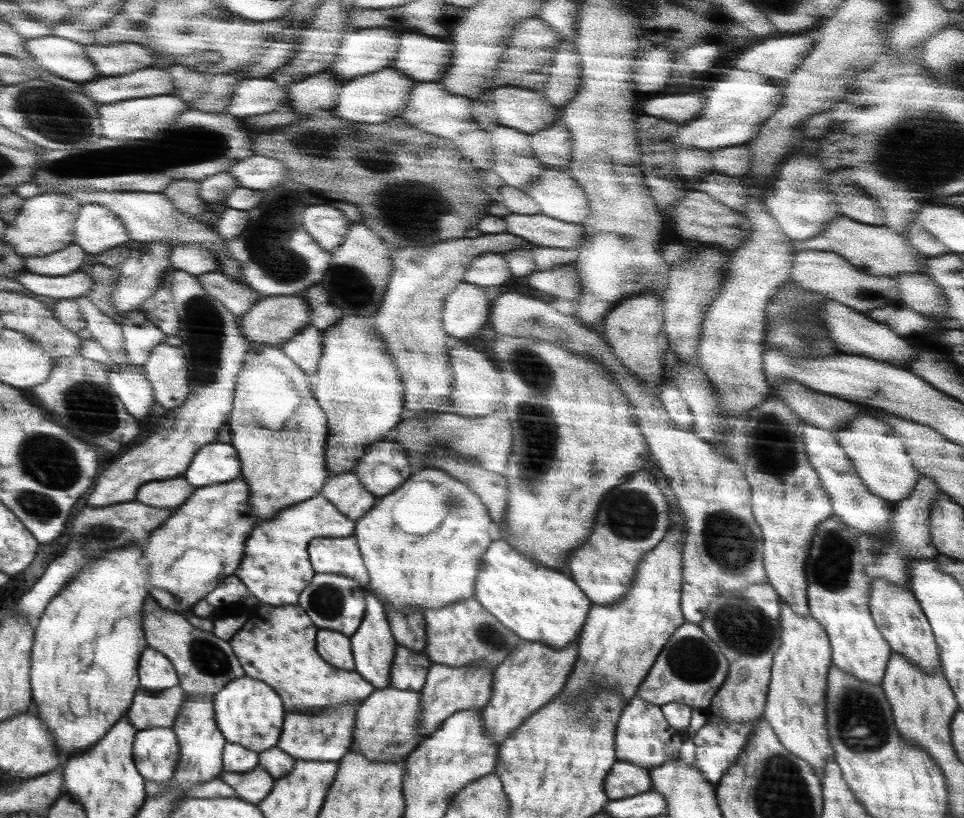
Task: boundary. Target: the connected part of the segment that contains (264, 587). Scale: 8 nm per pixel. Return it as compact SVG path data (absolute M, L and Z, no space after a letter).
M321 494L276 513L272 519L256 526L247 540L244 566L237 574L252 595L273 606L297 605L300 593L311 584L317 571L311 565L310 544L320 537L350 537L358 522L341 512L335 503Z

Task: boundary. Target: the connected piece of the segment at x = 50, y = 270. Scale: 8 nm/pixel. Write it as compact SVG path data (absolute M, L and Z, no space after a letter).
M75 242L67 249L43 257L25 257L27 268L36 274L61 276L80 272L86 262L87 250Z

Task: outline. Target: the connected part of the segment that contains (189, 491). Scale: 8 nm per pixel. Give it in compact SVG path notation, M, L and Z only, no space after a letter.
M185 477L172 478L164 482L146 483L139 490L137 500L150 506L172 508L175 512L196 492L194 485Z

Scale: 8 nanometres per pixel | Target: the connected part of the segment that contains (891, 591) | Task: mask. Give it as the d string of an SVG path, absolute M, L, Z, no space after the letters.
M878 577L871 581L870 610L875 620L875 626L879 628L883 638L890 644L892 652L898 652L904 657L908 657L908 661L919 666L922 671L931 672L931 670L942 669L940 650L935 642L935 636L911 590Z

